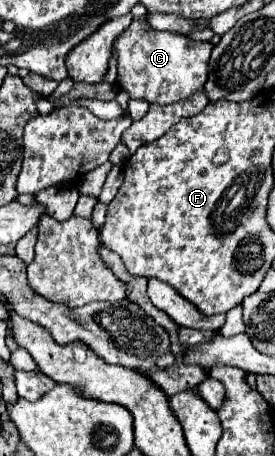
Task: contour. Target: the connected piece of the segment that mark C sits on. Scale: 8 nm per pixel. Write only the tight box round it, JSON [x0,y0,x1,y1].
[116,18,212,104]

